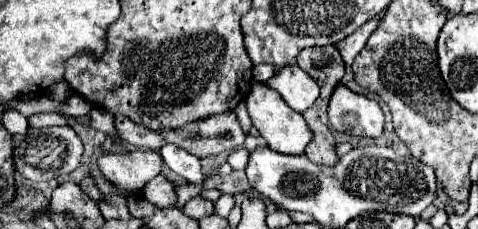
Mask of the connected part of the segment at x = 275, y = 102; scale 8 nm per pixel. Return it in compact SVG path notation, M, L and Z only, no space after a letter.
M253 82L251 92L247 94L245 102L247 102L247 112L249 112L251 120L253 120L253 126L267 140L269 148L273 148L275 152L281 152L281 154L291 154L291 156L305 154L307 144L313 140L311 128L307 126L305 118L299 112L289 110L289 106L285 106L285 102L281 100L281 96L275 90L267 88L261 82Z

